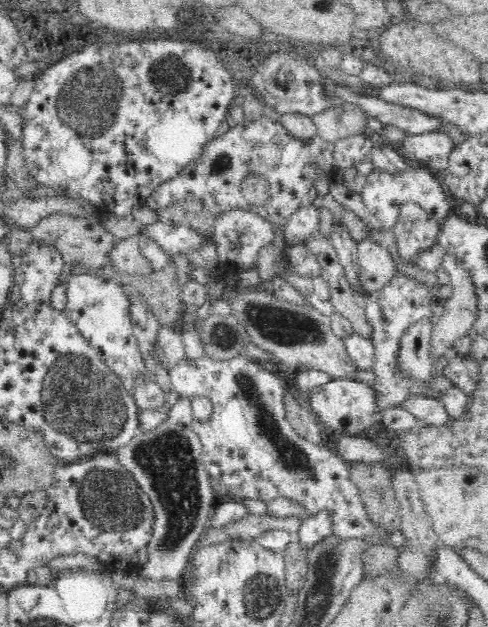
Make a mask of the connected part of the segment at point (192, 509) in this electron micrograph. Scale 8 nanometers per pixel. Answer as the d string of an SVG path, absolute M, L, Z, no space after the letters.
M190 394L179 396L170 417L158 428L144 431L122 448L113 450L118 459L134 480L152 499L156 511L156 524L149 544L151 555L148 568L144 570L148 576L182 576L194 546L202 530L209 526L209 518L218 503L209 485L209 474L201 459L201 442L193 431L196 419L193 410L193 397Z

